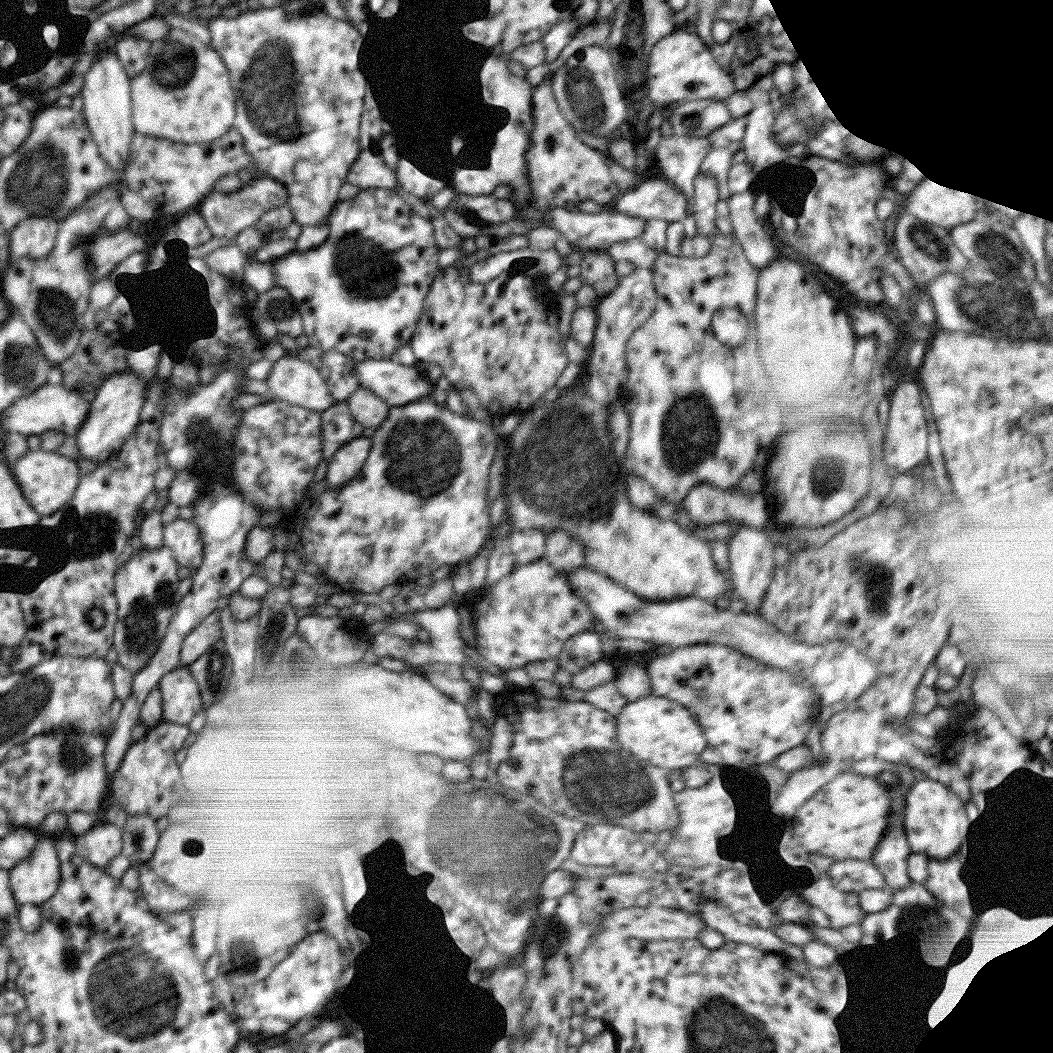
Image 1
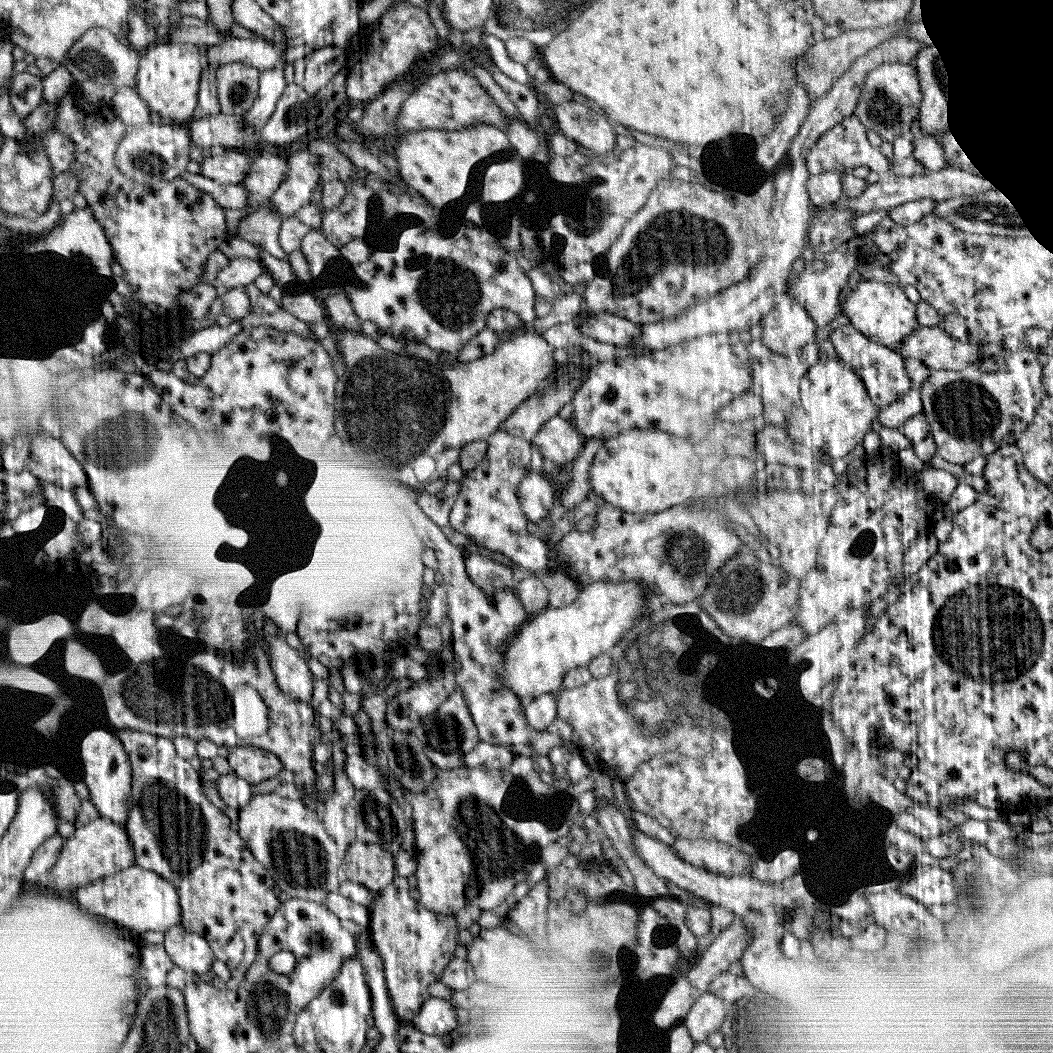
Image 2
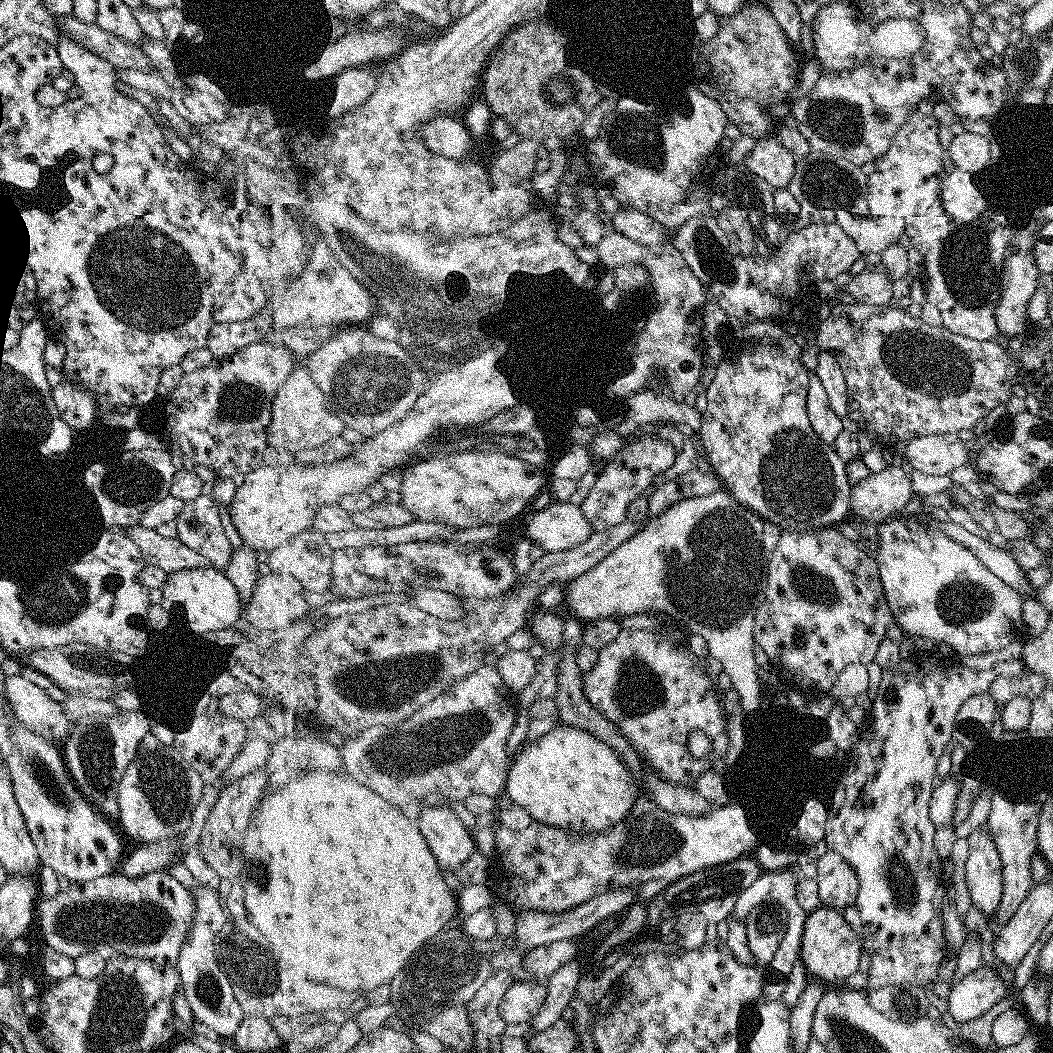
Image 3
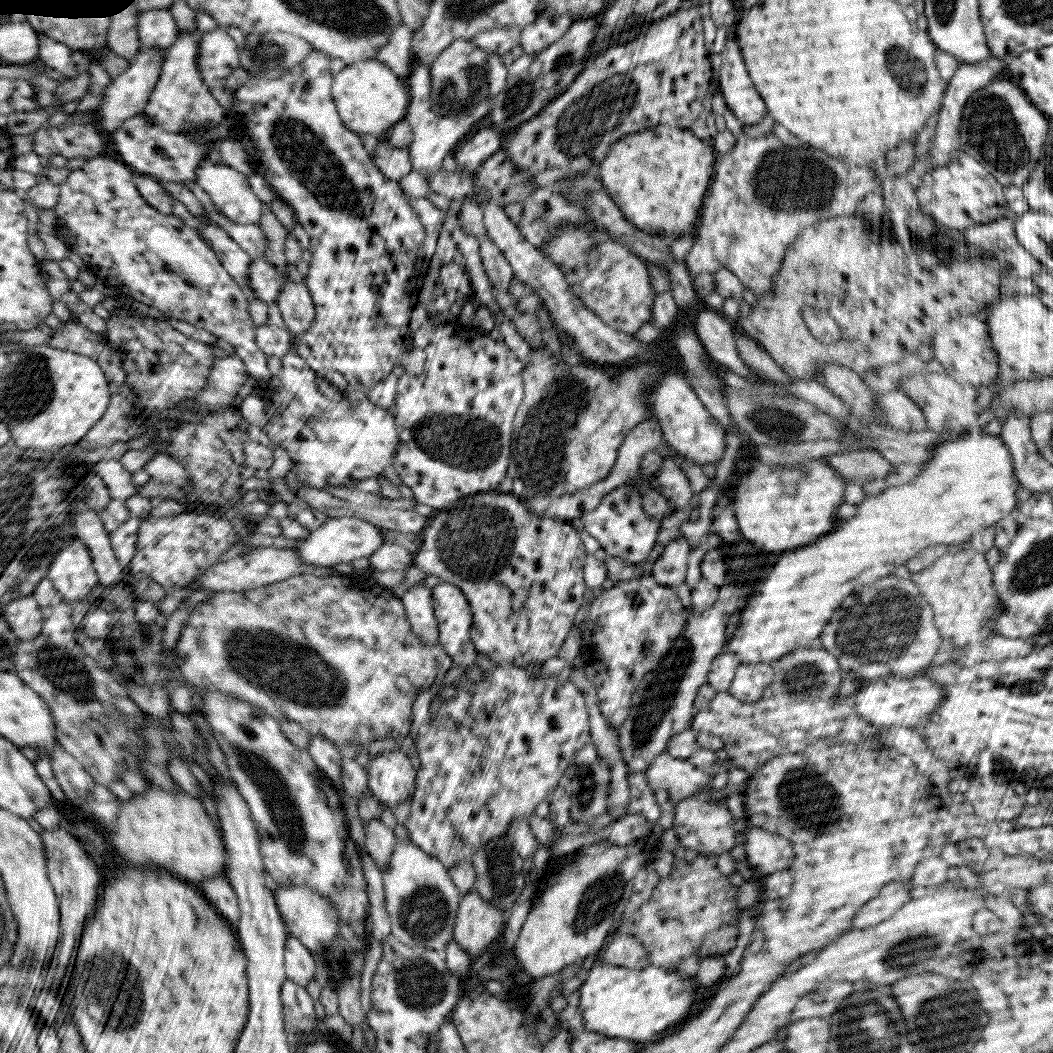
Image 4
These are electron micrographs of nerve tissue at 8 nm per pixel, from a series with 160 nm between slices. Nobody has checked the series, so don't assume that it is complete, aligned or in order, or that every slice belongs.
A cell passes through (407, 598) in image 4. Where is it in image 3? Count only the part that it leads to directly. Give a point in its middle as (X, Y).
(829, 370)

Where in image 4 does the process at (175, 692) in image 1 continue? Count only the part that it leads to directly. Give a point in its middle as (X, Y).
(474, 926)

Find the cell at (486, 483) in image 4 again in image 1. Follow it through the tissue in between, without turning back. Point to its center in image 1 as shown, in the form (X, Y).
(500, 336)

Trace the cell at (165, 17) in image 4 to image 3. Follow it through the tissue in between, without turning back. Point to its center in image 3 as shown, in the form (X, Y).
(1009, 1028)

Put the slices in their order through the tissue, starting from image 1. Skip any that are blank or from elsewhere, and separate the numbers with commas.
1, 2, 3, 4

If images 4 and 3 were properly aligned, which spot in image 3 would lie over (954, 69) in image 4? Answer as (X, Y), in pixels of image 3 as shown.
(195, 859)

